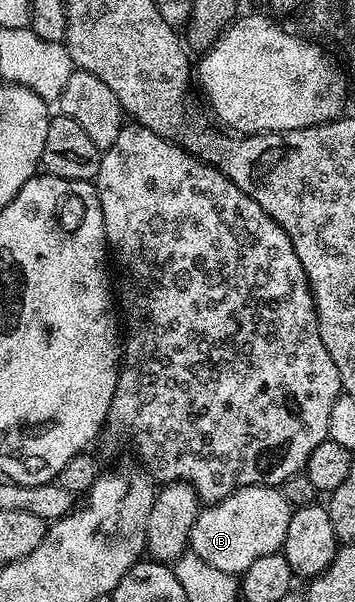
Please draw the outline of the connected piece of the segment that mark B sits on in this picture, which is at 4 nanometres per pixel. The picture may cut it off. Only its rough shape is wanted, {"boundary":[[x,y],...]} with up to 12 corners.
{"boundary":[[246,485],[200,508],[190,552],[242,575],[282,550],[293,506]]}

